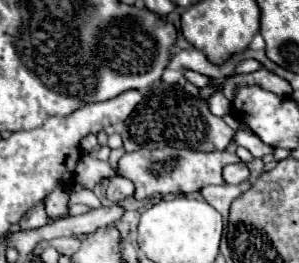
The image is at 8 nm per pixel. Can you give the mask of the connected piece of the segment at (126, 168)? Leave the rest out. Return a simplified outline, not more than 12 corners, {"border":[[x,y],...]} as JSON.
{"border":[[157,148],[125,154],[117,174],[137,198],[223,184],[235,152]]}

